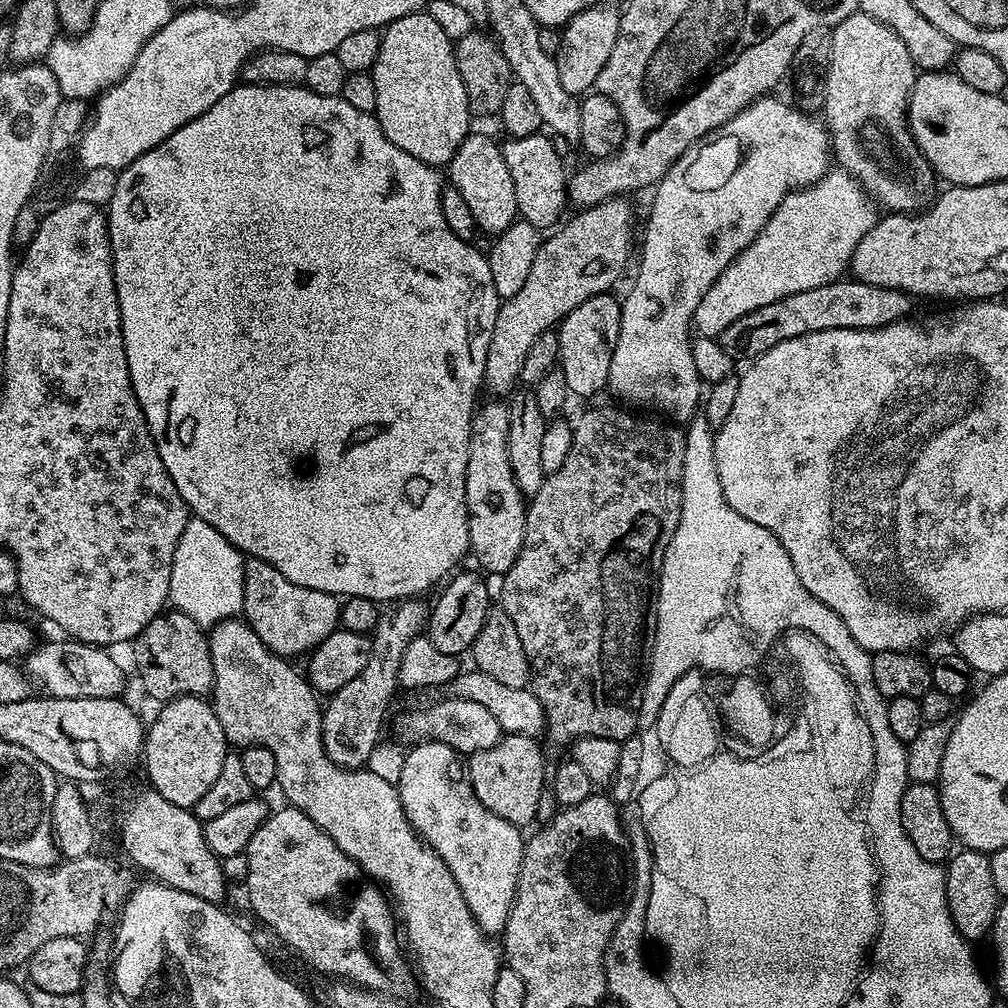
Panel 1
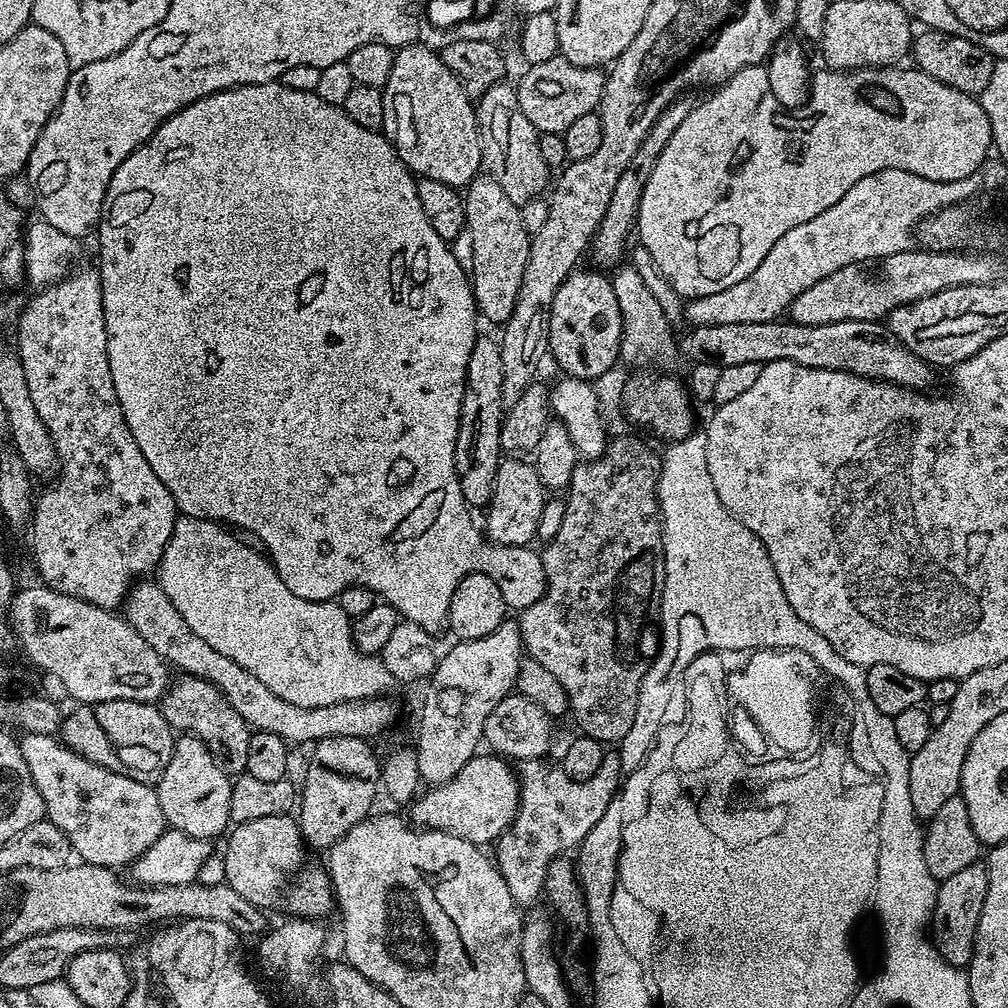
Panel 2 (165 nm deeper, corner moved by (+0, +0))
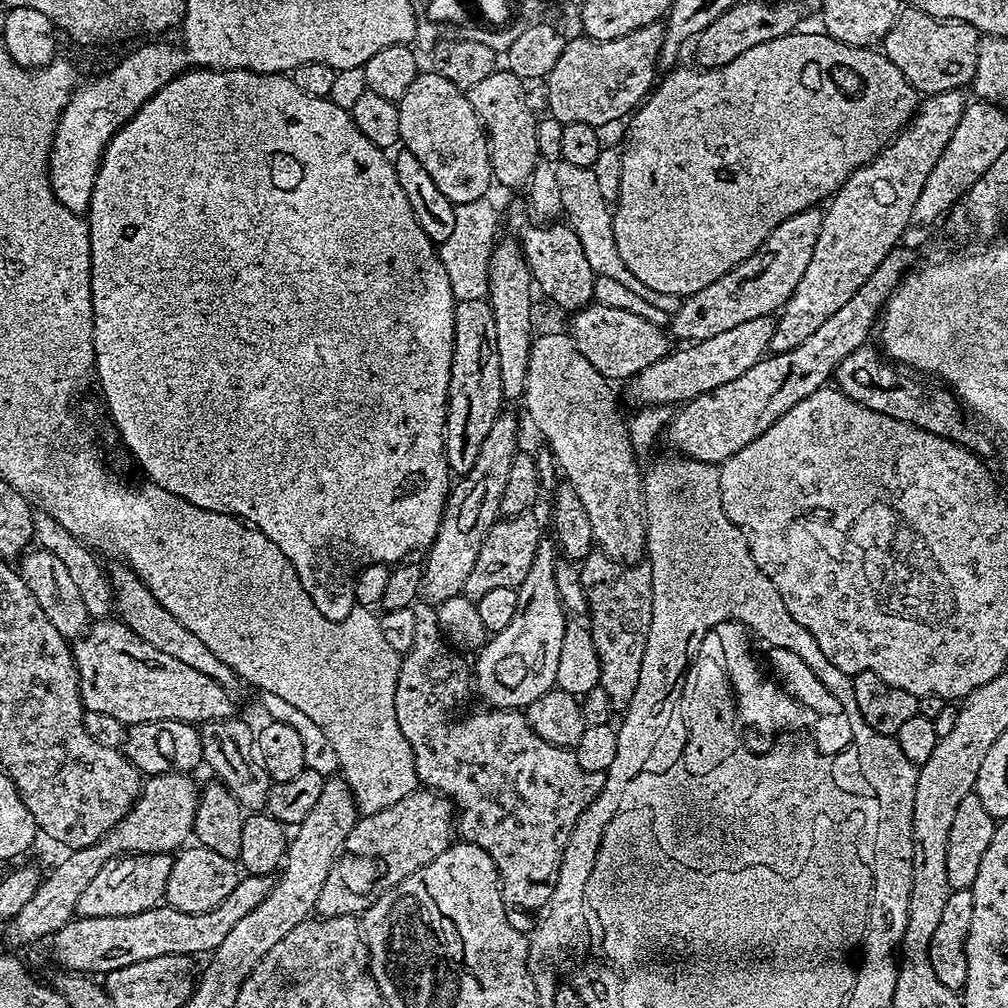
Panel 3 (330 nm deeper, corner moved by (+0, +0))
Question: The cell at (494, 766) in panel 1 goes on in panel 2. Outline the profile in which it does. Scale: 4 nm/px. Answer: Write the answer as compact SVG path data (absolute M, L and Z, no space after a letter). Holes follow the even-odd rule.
M487 755L472 756L470 762L466 762L458 774L454 774L454 778L445 784L429 787L426 794L417 795L410 804L411 823L425 830L449 832L481 846L499 840L520 809L520 777L517 769L505 757Z

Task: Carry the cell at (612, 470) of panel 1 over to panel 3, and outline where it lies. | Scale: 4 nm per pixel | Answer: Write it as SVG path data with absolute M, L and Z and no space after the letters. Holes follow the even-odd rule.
M593 550L579 565L580 581L588 599L587 615L592 616L590 631L596 657L600 663L600 686L604 688L613 709L628 707L634 690L638 690L638 670L642 670L642 654L646 650L646 638L650 634L652 617L652 569L644 562L620 563L608 559L599 551Z

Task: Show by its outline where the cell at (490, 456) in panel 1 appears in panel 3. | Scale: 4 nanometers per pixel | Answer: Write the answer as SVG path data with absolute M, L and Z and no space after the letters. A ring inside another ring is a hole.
M487 299L462 301L454 310L454 354L450 366L448 417L444 427L444 453L453 473L468 472L482 450L482 441L505 403L502 390L502 366L498 366L498 334L494 327L494 310Z

